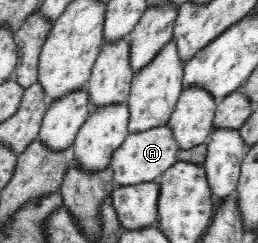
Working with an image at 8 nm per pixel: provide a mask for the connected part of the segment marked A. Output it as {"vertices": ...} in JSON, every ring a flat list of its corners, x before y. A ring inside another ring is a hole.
{"vertices":[[162,123,162,125,146,131,128,133,124,143,114,151,111,157,110,165,113,171,113,182,117,186,134,186,138,183,160,179,168,168,177,163,178,149,178,142,169,123]]}

